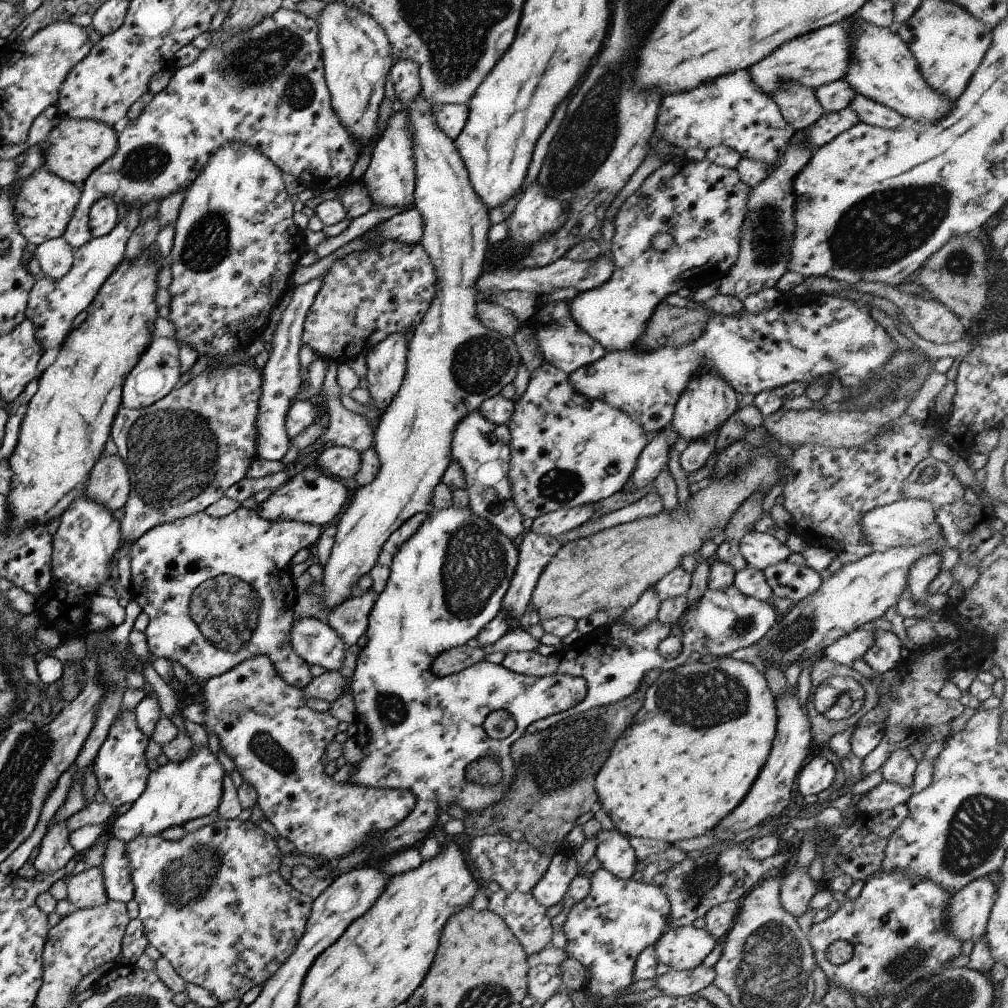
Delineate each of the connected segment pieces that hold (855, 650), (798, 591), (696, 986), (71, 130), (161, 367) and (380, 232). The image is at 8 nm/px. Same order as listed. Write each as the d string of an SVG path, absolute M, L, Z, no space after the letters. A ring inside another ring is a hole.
M857 628L828 646L824 650L824 655L838 664L851 666L852 662L862 658L872 648L874 640L876 640L876 636L872 631Z
M788 561L768 566L763 572L773 590L773 595L789 599L793 603L818 592L823 581L821 573L806 564L797 565Z
M697 966L694 970L678 971L670 968L665 974L656 976L655 986L664 996L682 998L696 995L699 990L713 984L715 979L714 968Z
M63 117L61 122L52 128L47 135L47 138L43 142L44 145L44 156L46 156L45 169L50 171L52 174L67 180L72 184L81 186L82 183L100 166L103 162L106 162L118 148L118 132L113 127L98 122L94 119L68 119Z
M153 337L150 346L140 357L138 364L128 373L123 393L122 405L127 409L141 409L152 406L161 398L164 398L178 384L182 372L180 372L180 345L172 337Z
M413 207L379 223L376 230L370 230L360 238L368 238L368 240L376 240L376 238L388 240L390 238L398 243L418 243L422 240L423 232L424 218Z

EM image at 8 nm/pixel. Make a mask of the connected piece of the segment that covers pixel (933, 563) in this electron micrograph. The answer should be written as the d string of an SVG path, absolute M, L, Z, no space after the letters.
M928 554L910 566L907 586L916 602L930 606L932 610L944 609L950 602L947 594L930 592L930 583L940 574L941 554Z

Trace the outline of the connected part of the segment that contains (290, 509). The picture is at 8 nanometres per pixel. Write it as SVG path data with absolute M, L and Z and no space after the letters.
M316 467L306 468L288 479L286 484L279 486L266 501L258 504L255 510L264 520L276 522L276 520L298 521L326 528L340 516L344 506L348 504L350 484L334 479Z

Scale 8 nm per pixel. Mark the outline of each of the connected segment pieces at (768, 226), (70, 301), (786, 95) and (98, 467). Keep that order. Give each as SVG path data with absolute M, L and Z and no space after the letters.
M798 142L785 150L785 156L764 182L750 189L748 212L742 221L740 254L734 266L723 271L719 276L721 285L719 294L732 296L744 302L750 294L774 288L790 264L790 246L794 240L794 210L796 197L793 182L796 175L811 159L814 149L806 142Z
M130 208L110 234L90 239L84 246L75 249L74 264L64 278L52 280L46 276L37 277L37 281L29 292L26 319L32 320L36 326L36 340L42 346L42 354L63 345L68 333L72 330L76 316L83 310L87 310L102 284L118 268L124 259L128 239L140 224L140 211L139 208Z
M782 82L776 92L772 92L774 102L780 109L782 118L798 132L814 124L825 110L816 100L815 90L798 82Z
M104 454L90 471L85 487L86 498L115 512L128 502L130 476L120 455Z

